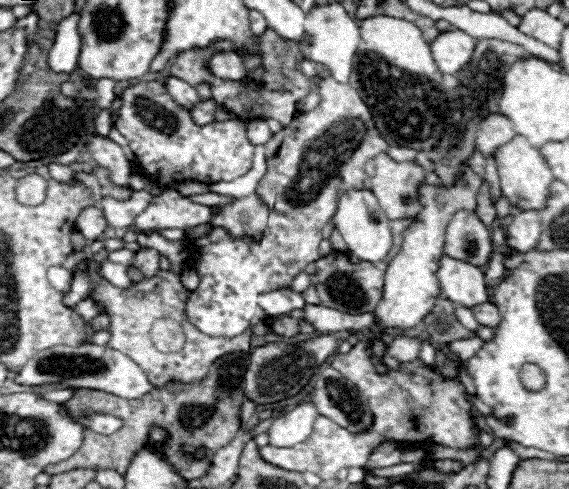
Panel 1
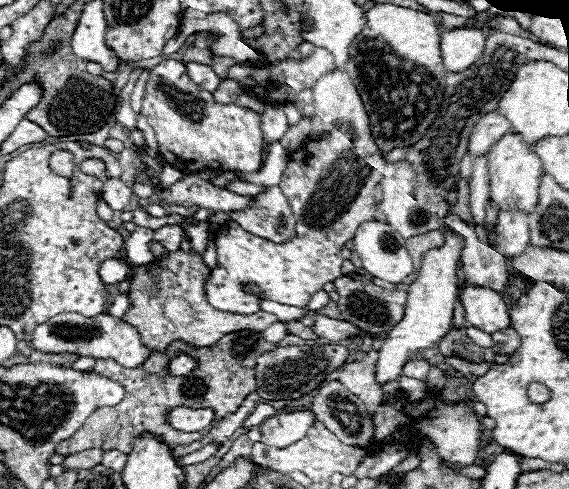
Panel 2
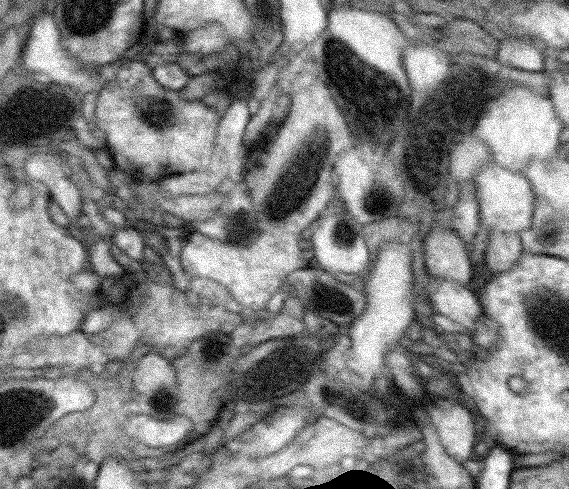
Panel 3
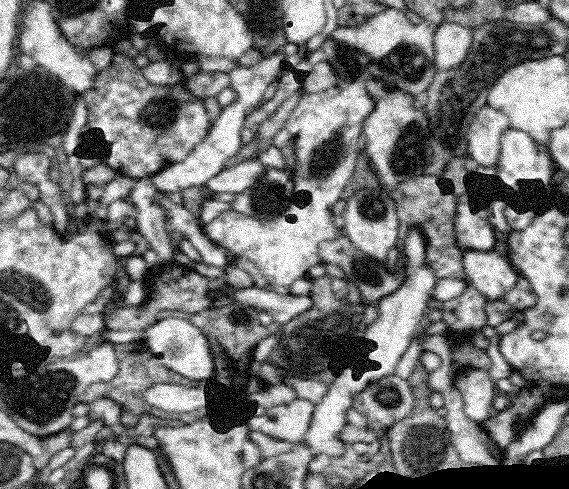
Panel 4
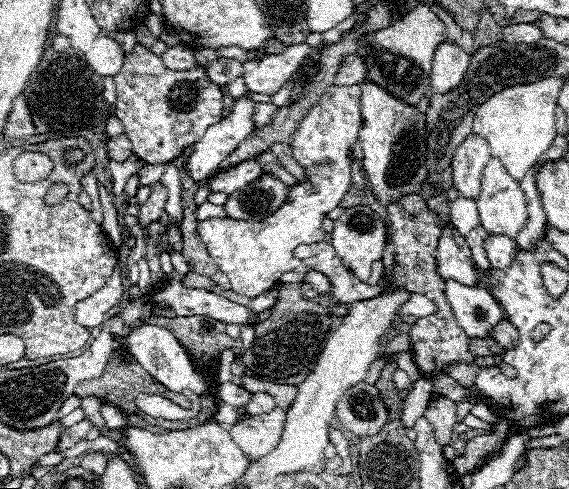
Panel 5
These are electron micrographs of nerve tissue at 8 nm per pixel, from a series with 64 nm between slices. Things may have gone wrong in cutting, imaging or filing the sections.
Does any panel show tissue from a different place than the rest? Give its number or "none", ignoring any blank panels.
none

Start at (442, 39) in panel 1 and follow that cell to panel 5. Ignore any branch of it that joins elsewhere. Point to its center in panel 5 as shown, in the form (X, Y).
(449, 63)

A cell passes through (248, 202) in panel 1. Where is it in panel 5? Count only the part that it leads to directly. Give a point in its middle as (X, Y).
(258, 201)

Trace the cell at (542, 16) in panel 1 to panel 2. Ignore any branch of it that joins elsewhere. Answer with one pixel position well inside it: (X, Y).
(552, 26)

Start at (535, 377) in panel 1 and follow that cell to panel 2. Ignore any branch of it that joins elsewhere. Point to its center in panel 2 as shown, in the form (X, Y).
(538, 394)

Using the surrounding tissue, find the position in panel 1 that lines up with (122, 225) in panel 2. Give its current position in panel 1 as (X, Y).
(100, 253)

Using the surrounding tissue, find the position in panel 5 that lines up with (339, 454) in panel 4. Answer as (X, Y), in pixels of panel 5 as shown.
(310, 462)

